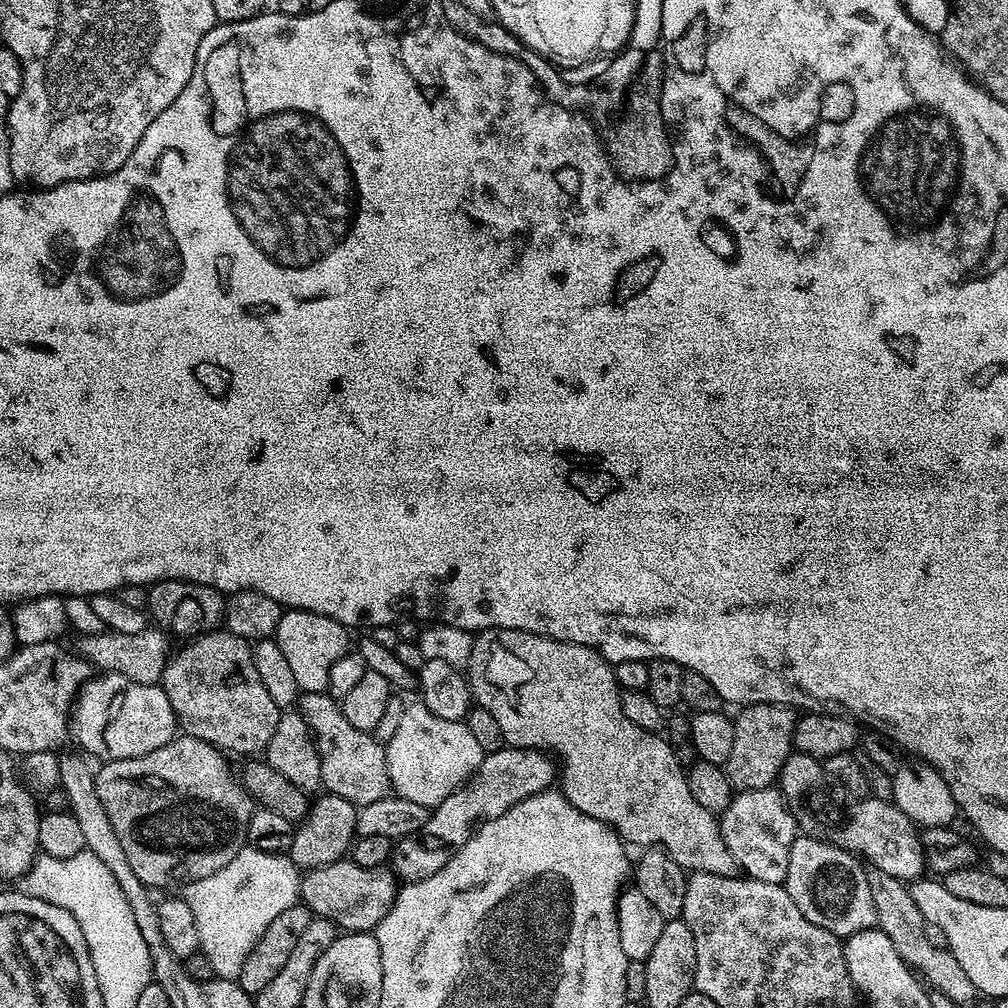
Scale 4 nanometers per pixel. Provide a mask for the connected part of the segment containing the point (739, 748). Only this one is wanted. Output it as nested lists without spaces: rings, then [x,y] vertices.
[[[750,704],[734,716],[734,747],[726,765],[728,781],[736,792],[771,788],[780,779],[784,763],[793,755],[792,739],[797,709],[786,704]]]

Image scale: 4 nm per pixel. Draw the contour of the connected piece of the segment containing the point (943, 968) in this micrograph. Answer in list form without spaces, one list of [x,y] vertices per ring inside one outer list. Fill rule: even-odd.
[[[877,870],[868,872],[868,881],[870,894],[874,898],[876,927],[884,931],[890,942],[894,942],[894,950],[898,950],[898,954],[908,963],[908,967],[933,993],[940,993],[959,1006],[974,1003],[978,999],[976,987],[974,982],[970,982],[970,978],[966,978],[962,966],[958,966],[958,958],[954,958],[952,952],[930,946],[926,938],[926,924],[922,918],[922,910],[918,910],[909,885],[903,880]]]

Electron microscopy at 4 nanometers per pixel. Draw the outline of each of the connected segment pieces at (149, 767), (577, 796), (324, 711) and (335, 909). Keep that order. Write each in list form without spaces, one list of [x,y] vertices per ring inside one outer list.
[[[180,734],[150,754],[101,763],[104,765],[95,773],[98,797],[118,834],[130,868],[149,889],[168,888],[171,884],[187,886],[193,880],[210,878],[245,847],[250,818],[258,804],[252,793],[244,789],[237,773],[232,773],[228,760],[215,745]]]
[[[490,628],[481,631],[476,636],[474,650],[470,650],[470,662],[466,669],[466,675],[468,685],[472,688],[473,701],[479,707],[490,710],[490,715],[498,721],[498,726],[502,726],[502,738],[507,747],[538,748],[553,757],[559,758],[561,756],[564,759],[564,768],[562,764],[562,780],[564,776],[562,791],[564,797],[573,806],[578,810],[582,810],[582,814],[590,814],[590,818],[598,818],[603,824],[610,825],[620,835],[621,840],[629,845],[641,844],[639,847],[644,850],[653,846],[663,848],[670,858],[674,858],[674,862],[678,862],[678,866],[682,869],[691,870],[692,872],[709,872],[719,876],[731,876],[737,871],[737,866],[730,854],[730,850],[726,850],[726,842],[720,833],[717,817],[708,812],[706,806],[698,806],[697,800],[694,799],[694,794],[690,794],[685,765],[680,765],[680,760],[676,757],[675,750],[663,740],[663,735],[647,732],[638,726],[634,726],[634,722],[630,722],[630,718],[626,718],[626,714],[622,714],[622,702],[620,701],[622,689],[616,682],[613,665],[605,660],[603,656],[598,655],[593,648],[587,648],[581,644],[571,644],[565,640],[555,640],[549,636],[539,636],[537,632],[523,632],[513,628]]]
[[[327,691],[303,693],[298,700],[298,711],[312,729],[316,752],[320,755],[320,779],[331,795],[346,798],[357,806],[377,802],[389,795],[386,748],[373,733],[354,730]]]
[[[345,858],[321,868],[307,869],[300,878],[300,900],[304,907],[312,911],[313,917],[332,921],[337,929],[345,933],[372,932],[377,928],[382,918],[386,918],[386,914],[395,904],[397,891],[397,877],[387,867],[363,868],[355,864],[351,858]]]

